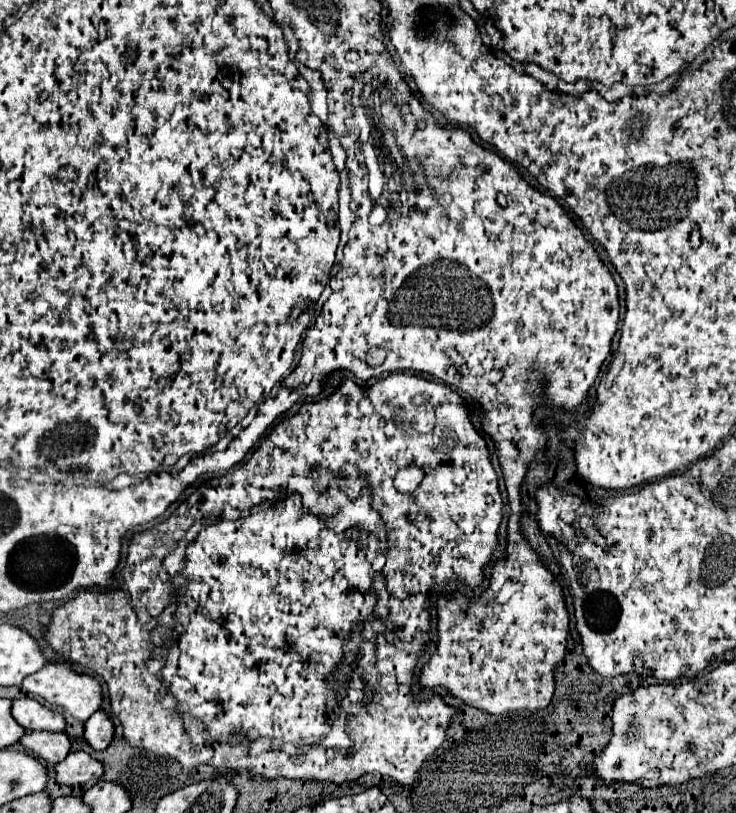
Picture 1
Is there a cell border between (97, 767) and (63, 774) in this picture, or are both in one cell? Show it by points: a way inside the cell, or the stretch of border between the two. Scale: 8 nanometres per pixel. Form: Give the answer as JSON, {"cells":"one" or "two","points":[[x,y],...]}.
{"cells":"one","points":[[78,777]]}

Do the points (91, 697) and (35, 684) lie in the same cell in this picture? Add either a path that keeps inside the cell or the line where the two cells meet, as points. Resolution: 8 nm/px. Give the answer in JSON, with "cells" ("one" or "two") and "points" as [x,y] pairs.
{"cells":"one","points":[[60,690]]}

